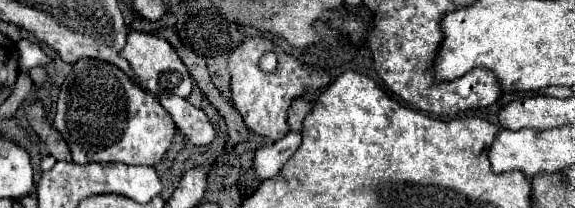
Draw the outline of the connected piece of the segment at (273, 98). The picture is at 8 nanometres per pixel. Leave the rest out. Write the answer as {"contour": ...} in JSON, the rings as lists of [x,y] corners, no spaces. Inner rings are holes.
{"contour":[[[256,37],[256,39],[246,39],[232,55],[230,55],[230,73],[232,73],[232,101],[234,101],[234,107],[240,111],[244,123],[256,131],[258,135],[264,135],[264,137],[270,137],[274,141],[282,139],[286,133],[288,133],[288,125],[286,125],[286,113],[288,113],[288,107],[292,103],[294,97],[298,97],[302,91],[310,89],[310,91],[316,91],[316,89],[322,89],[328,85],[330,77],[320,73],[320,71],[314,71],[314,69],[308,69],[304,67],[302,63],[298,63],[292,55],[288,55],[280,45],[272,43],[270,39],[262,39],[262,37]],[[266,51],[274,51],[276,57],[278,57],[278,67],[272,71],[272,73],[266,73],[260,69],[260,59]]]}

